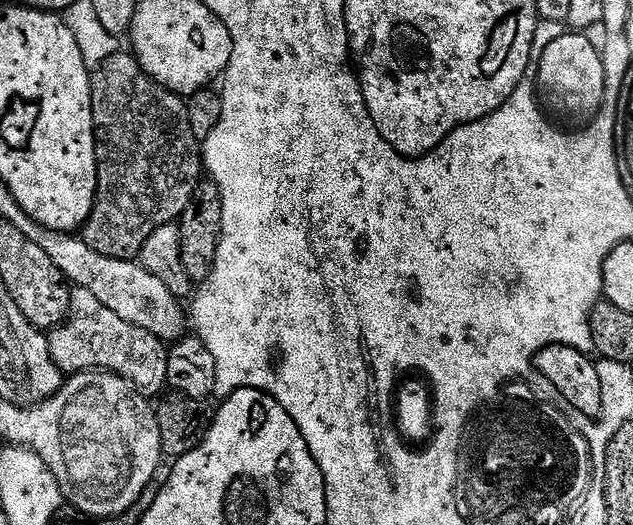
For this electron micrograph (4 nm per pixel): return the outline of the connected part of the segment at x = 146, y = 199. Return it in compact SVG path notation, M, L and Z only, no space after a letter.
M133 53L113 54L90 76L90 95L94 109L94 143L98 161L98 190L94 193L94 211L80 237L100 256L134 260L139 257L145 241L174 222L190 206L198 177L203 177L204 163L200 139L188 124L186 102L171 94L153 77L142 71L143 63Z

